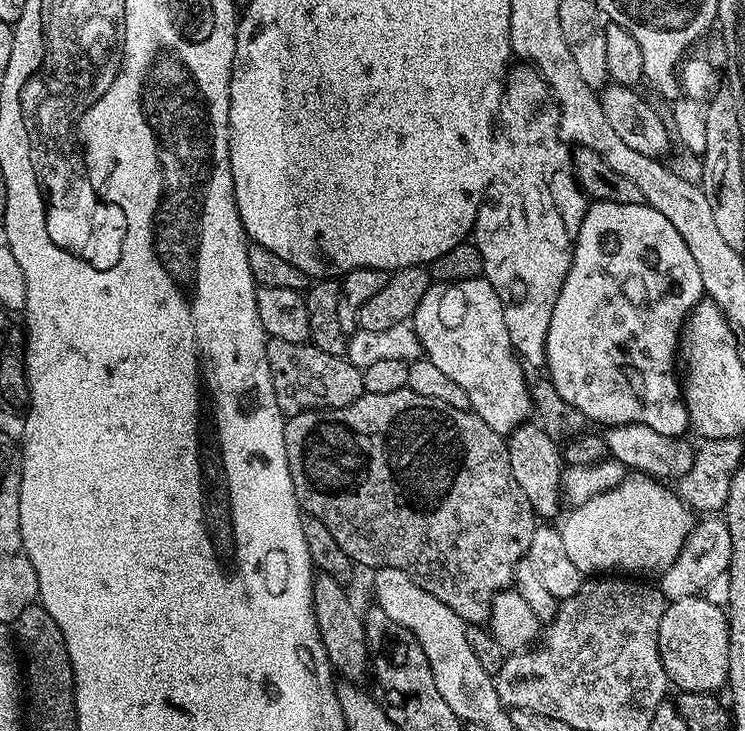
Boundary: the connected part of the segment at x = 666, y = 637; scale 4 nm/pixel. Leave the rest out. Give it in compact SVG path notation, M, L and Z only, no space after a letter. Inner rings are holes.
M701 594L671 601L662 614L662 622L658 622L658 654L662 658L662 666L666 670L669 681L677 684L680 692L719 693L728 682L728 613L707 595Z

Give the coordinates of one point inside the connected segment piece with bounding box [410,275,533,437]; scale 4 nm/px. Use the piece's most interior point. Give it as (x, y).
(461, 326)

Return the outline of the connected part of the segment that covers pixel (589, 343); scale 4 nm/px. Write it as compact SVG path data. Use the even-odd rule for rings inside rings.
M598 200L598 201L595 201L595 202L592 202L592 203L589 203L589 206L588 206L588 209L587 209L587 210L586 210L586 214L585 214L585 215L584 215L584 217L583 217L583 218L582 218L582 226L581 226L581 227L580 227L580 229L579 229L579 230L578 230L578 238L577 238L577 239L576 239L576 245L575 245L575 246L574 246L574 258L573 258L573 259L572 259L572 265L571 265L571 266L570 266L570 270L569 270L569 271L568 271L568 273L567 273L567 274L566 274L566 282L562 282L562 290L561 290L561 291L560 291L560 293L559 293L559 294L558 294L558 302L554 302L554 314L550 314L550 334L546 334L546 376L547 376L547 379L549 379L549 380L551 380L551 382L552 382L552 383L553 383L553 384L554 384L554 389L555 389L555 390L558 390L558 394L560 394L560 395L561 395L561 396L562 396L562 398L564 398L564 399L565 399L565 400L566 400L566 402L570 402L570 405L571 405L571 406L574 406L574 409L576 409L576 410L578 410L578 411L580 411L580 412L581 412L581 414L582 414L582 415L583 415L583 416L584 416L584 417L585 417L585 419L586 419L586 420L587 420L587 421L588 421L588 422L594 422L594 420L597 420L597 422L598 422L598 423L600 423L600 424L604 424L604 425L603 425L603 426L611 426L611 425L616 425L616 424L630 424L630 423L641 423L641 424L643 424L643 425L644 425L644 426L650 426L650 428L651 428L651 429L653 429L653 430L658 430L658 433L660 433L660 434L666 434L666 435L672 435L672 436L681 436L681 437L683 437L683 436L684 436L684 435L685 435L685 433L687 433L687 432L688 432L688 431L689 431L689 428L690 428L690 425L689 425L689 423L688 423L688 410L687 410L687 402L686 402L686 400L685 400L685 389L684 389L684 388L683 388L683 387L682 387L682 380L681 380L681 377L680 377L680 376L679 376L679 375L678 375L678 377L676 377L676 351L678 351L678 353L679 353L679 352L680 352L680 351L681 351L681 348L682 348L682 333L683 333L683 330L684 330L684 327L685 327L685 321L686 321L686 320L688 320L688 318L689 318L689 313L690 313L690 312L692 312L692 310L693 310L693 309L694 309L694 308L696 308L696 306L697 306L697 305L698 305L698 304L699 304L699 303L700 303L700 301L701 301L701 299L702 299L702 297L703 297L703 296L704 296L704 287L703 287L703 286L702 286L702 274L698 274L698 266L697 266L697 264L695 264L695 262L694 262L694 257L692 257L692 255L691 255L691 254L690 254L690 249L688 249L688 248L687 248L687 247L686 247L686 242L685 242L685 241L684 241L684 239L683 239L683 238L682 238L682 234L678 234L678 230L674 230L674 225L672 225L672 224L671 224L671 222L669 222L669 220L667 220L667 219L666 219L666 218L665 218L665 217L664 217L664 215L663 215L663 214L658 214L658 210L654 210L654 209L653 209L653 208L652 208L652 207L651 207L651 206L649 206L649 204L646 204L646 203L642 203L642 204L619 204L619 203L618 203L618 202L610 202L610 201L609 201L609 200Z

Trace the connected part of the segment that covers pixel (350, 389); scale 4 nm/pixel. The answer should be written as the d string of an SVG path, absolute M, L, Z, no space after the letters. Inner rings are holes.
M269 339L266 362L270 366L274 398L285 414L312 412L315 408L350 406L350 402L365 393L361 369L356 368L344 356L331 356L326 354L326 350L318 350L311 342L299 344Z

